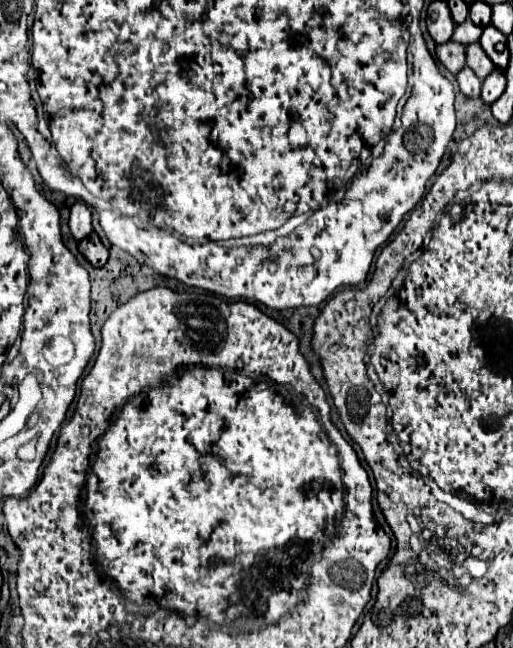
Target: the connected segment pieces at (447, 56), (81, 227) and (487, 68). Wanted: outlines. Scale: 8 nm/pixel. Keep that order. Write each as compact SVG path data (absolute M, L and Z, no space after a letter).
M451 39L443 45L437 45L437 57L451 73L457 75L459 69L465 67L465 45Z
M77 201L77 203L71 207L69 229L71 229L71 233L73 233L73 237L75 237L77 241L81 241L83 237L87 237L87 235L93 233L93 227L91 227L91 211L87 209L85 203Z
M475 41L475 43L467 45L467 65L473 67L473 71L477 73L479 79L483 79L483 77L487 77L487 73L491 73L493 61L487 57L483 47Z

